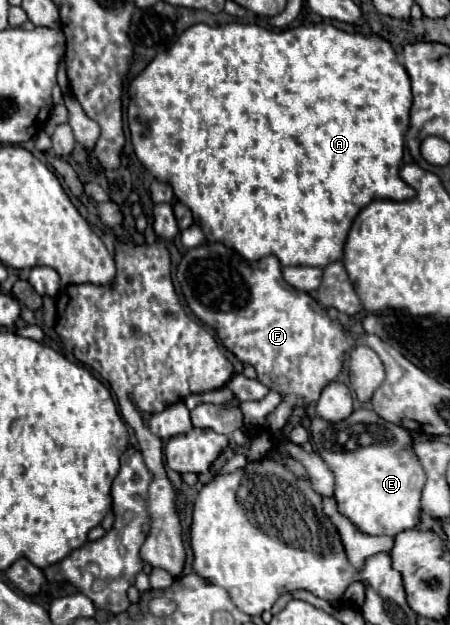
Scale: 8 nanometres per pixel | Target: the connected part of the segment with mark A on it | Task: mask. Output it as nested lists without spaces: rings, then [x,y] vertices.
[[[194,24],[178,38],[168,50],[160,52],[144,72],[130,84],[128,126],[138,160],[146,170],[162,180],[170,182],[176,198],[192,210],[194,222],[202,228],[208,242],[222,242],[224,246],[240,252],[246,260],[260,260],[264,256],[276,256],[282,266],[328,266],[344,256],[346,236],[358,212],[372,200],[408,200],[416,196],[402,178],[400,164],[404,156],[404,136],[410,126],[412,88],[406,68],[398,62],[398,56],[388,40],[378,34],[344,32],[332,24],[296,26],[288,30],[266,30],[258,24],[226,24],[214,28],[208,24]]]

